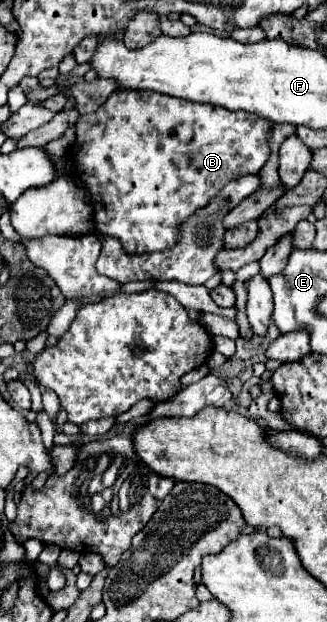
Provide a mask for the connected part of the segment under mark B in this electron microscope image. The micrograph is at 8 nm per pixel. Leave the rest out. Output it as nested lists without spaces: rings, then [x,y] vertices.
[[[115,91],[109,95],[109,99],[91,115],[83,115],[77,119],[77,145],[75,145],[75,173],[77,179],[85,183],[85,187],[91,191],[93,205],[95,205],[95,225],[101,233],[117,237],[127,253],[151,253],[151,251],[163,251],[175,245],[179,237],[179,223],[185,221],[185,217],[191,217],[195,209],[201,209],[201,205],[207,205],[223,185],[227,185],[233,179],[239,179],[243,175],[259,175],[263,165],[269,161],[271,149],[269,149],[269,133],[273,123],[265,117],[257,117],[255,113],[229,113],[229,109],[217,109],[215,105],[193,105],[191,101],[181,101],[175,97],[165,97],[163,93],[145,93],[145,91]]]

